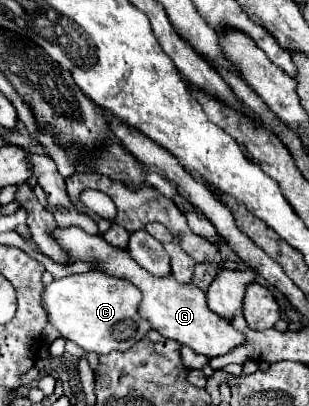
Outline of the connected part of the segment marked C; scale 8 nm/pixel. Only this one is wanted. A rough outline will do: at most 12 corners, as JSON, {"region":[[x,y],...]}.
{"region":[[101,271],[53,281],[49,323],[85,351],[127,351],[151,329],[141,291]]}

